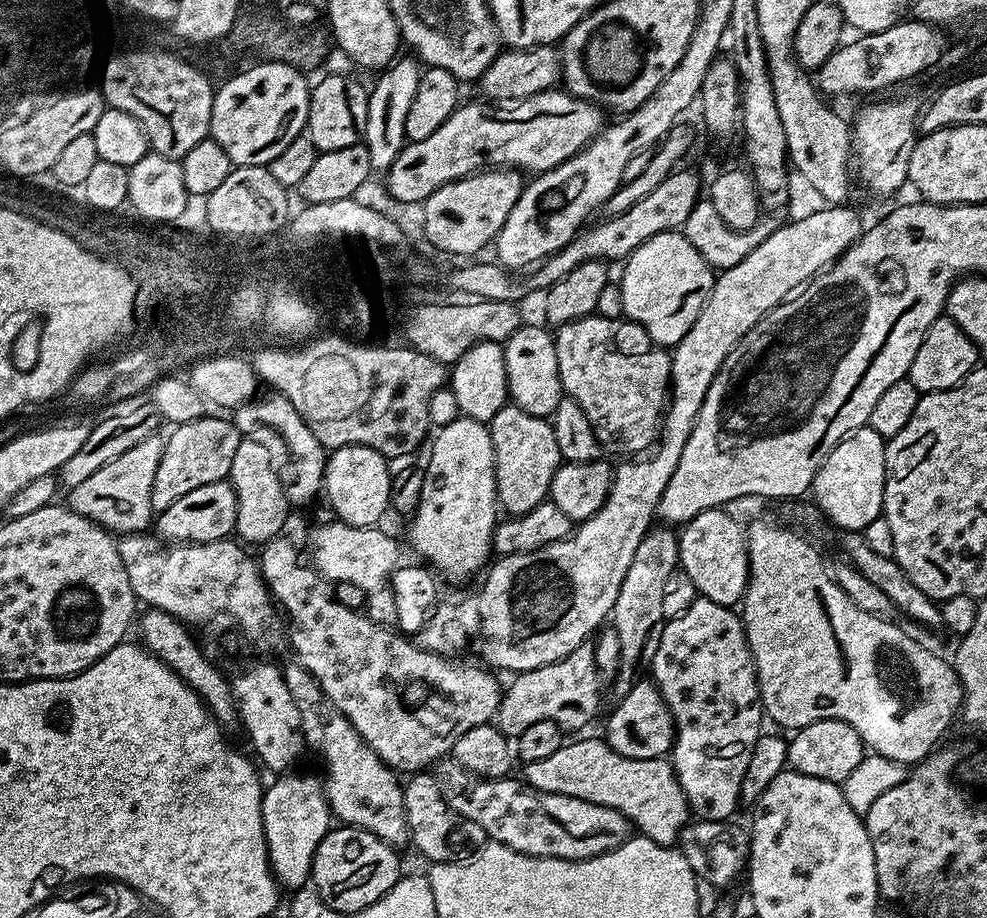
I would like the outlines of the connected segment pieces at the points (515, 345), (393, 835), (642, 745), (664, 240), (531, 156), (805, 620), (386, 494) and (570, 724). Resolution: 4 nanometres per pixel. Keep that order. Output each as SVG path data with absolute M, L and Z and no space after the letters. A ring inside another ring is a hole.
M528 323L521 326L503 343L504 361L511 403L517 408L526 410L526 414L551 418L558 410L560 401L565 399L566 393L558 374L556 341L553 333L547 327L544 328Z
M292 662L283 665L282 671L286 690L290 690L294 706L298 706L305 745L324 759L325 776L322 776L322 783L331 815L341 825L366 830L393 846L407 845L410 837L404 809L404 790L401 781L396 781L397 773L382 763L370 746L366 746L362 734L358 734L358 730L350 726L346 714L342 714L342 710L338 710L338 706L326 698L322 686L318 686L314 674L310 674L306 666Z
M642 678L630 690L630 694L615 701L616 709L608 716L606 739L615 752L626 758L664 758L671 753L676 740L676 722L666 706L662 694L651 679Z
M683 231L663 232L654 234L642 246L638 246L623 261L624 277L618 280L622 290L622 306L624 307L624 316L631 320L633 325L642 327L648 331L648 336L653 345L656 346L674 346L694 326L694 318L702 310L706 298L710 298L712 281L714 279L714 269L708 265L706 258L690 246L690 242L684 237Z
M560 88L538 92L507 106L484 103L461 103L430 138L405 143L386 171L387 189L393 198L418 203L442 185L487 168L548 172L580 152L604 126L599 105Z
M756 520L746 528L748 538L748 585L744 591L742 601L742 619L744 622L744 633L748 639L748 648L752 651L752 661L756 667L756 684L760 688L760 702L763 711L776 724L781 724L784 728L799 730L810 726L819 720L841 720L854 730L862 738L865 749L871 750L880 756L900 763L905 766L915 766L929 755L937 747L936 744L944 736L944 731L952 724L952 719L957 719L962 708L964 692L960 689L960 679L956 677L956 670L947 659L935 656L928 648L923 648L912 636L907 636L896 624L891 624L891 619L874 614L866 614L866 610L858 610L846 594L834 581L832 581L831 571L824 568L824 560L820 557L820 552L804 536L799 536L792 528L783 528L780 524L775 524L772 520Z
M361 444L335 449L327 457L324 466L323 495L328 495L328 504L333 508L335 519L350 526L379 525L384 511L389 511L392 503L393 469L388 469L389 461L382 454Z
M591 643L579 644L566 658L538 670L522 672L511 677L512 685L503 689L500 697L498 727L505 736L519 738L526 726L534 722L554 721L559 728L569 733L584 728L596 716L600 708L602 681L596 673L595 647ZM572 731L572 732L571 732Z

